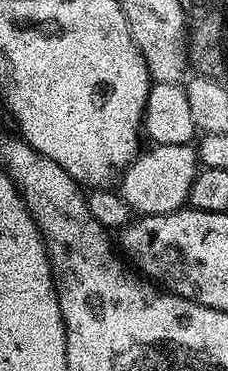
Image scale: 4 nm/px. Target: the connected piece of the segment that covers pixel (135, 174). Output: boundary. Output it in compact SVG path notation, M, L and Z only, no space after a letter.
M189 143L184 145L154 145L149 148L151 151L143 150L137 159L126 166L125 171L121 172L120 194L123 201L131 207L133 212L139 216L143 215L163 215L173 211L183 210L187 206L192 189L192 181L197 177L200 170L200 160L198 152Z

